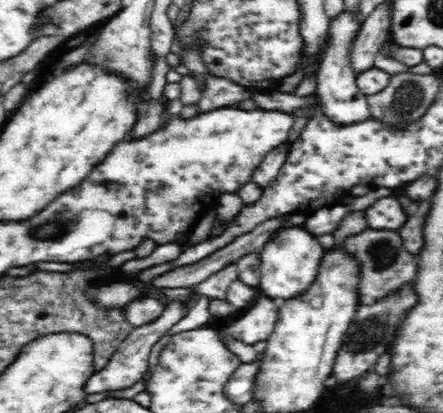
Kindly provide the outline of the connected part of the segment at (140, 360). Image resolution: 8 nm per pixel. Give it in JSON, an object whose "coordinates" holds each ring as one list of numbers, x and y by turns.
{"coordinates":[[171,300,168,306,164,308,160,317,132,330,130,335,120,343,118,350,112,355,112,358,107,361,106,367,92,374,86,380,83,387,84,393,92,395,92,393,118,391,118,389,123,390,127,387,132,387,136,381,143,377,143,374,147,370,151,347,168,329,176,325,187,313,188,309,185,307,185,302]]}

